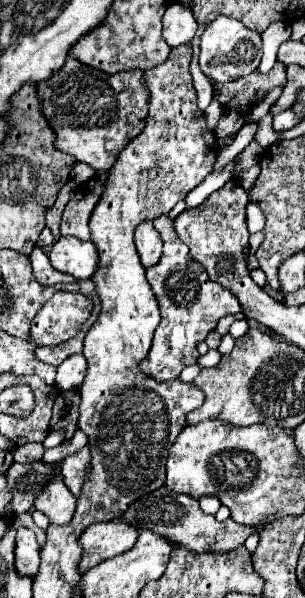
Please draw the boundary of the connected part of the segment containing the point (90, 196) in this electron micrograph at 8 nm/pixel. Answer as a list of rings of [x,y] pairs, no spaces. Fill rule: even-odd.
[[[95,174],[85,186],[81,186],[73,200],[67,204],[63,212],[63,224],[61,224],[61,236],[75,236],[81,240],[89,240],[89,218],[103,194],[107,174]]]

